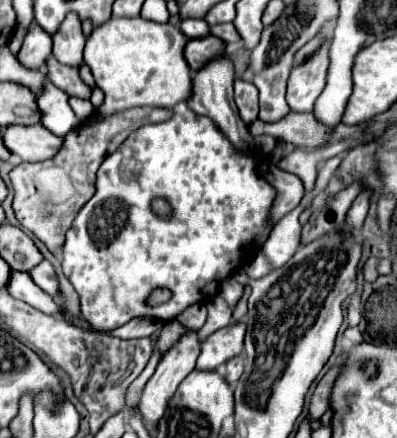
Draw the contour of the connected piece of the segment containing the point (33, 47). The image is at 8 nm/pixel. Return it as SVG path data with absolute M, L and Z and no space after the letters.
M32 22L24 36L24 44L18 52L18 60L26 68L36 70L36 68L44 66L46 58L50 56L50 50L52 50L52 38L36 22Z

